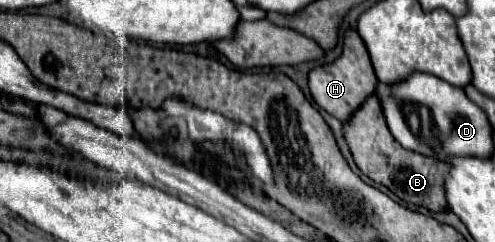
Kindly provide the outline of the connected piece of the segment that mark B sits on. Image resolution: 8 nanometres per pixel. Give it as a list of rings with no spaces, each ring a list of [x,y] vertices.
[[[376,95],[368,97],[368,101],[360,107],[360,111],[354,113],[354,117],[344,125],[344,133],[352,149],[354,161],[364,175],[368,175],[376,183],[386,185],[392,193],[396,193],[406,203],[422,205],[432,213],[448,211],[444,181],[448,177],[450,165],[404,149],[388,131],[388,125],[384,123],[384,113],[380,111],[380,101],[376,99]]]

